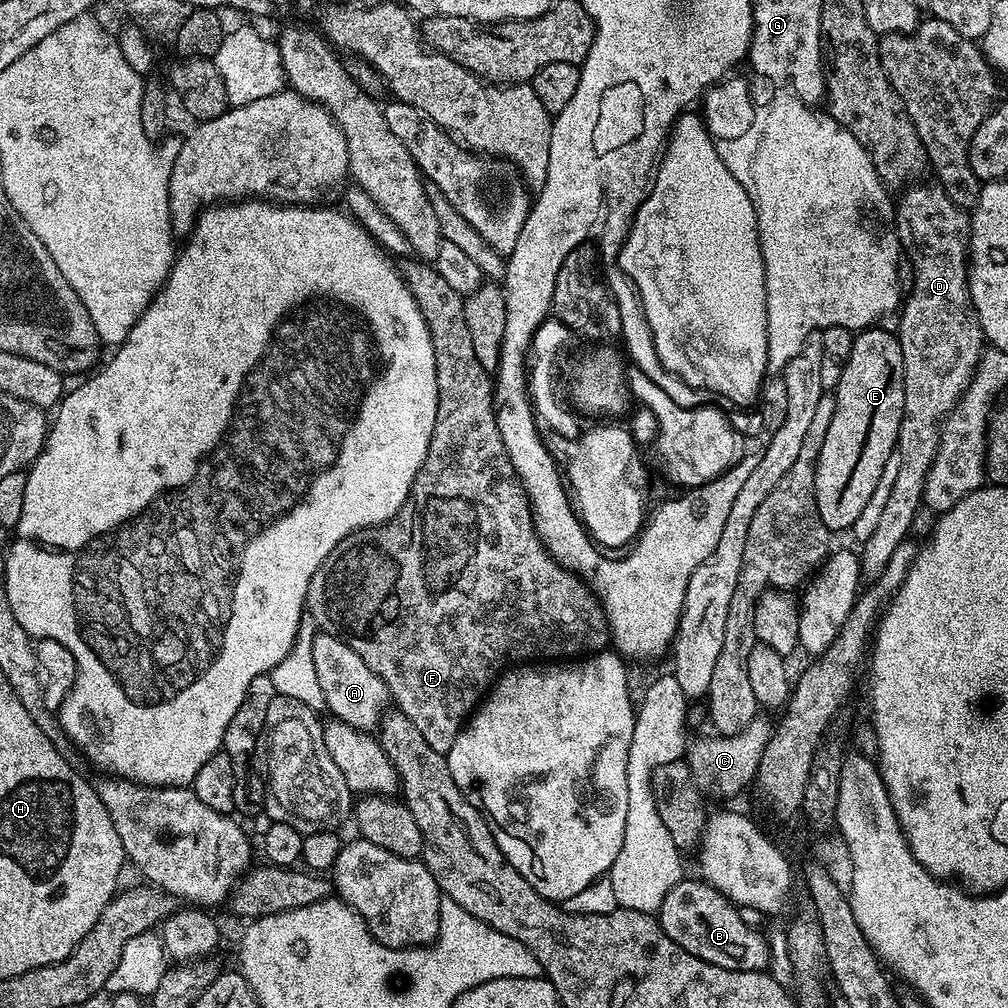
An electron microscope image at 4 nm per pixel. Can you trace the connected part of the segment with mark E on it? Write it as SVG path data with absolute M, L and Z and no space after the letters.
M873 326L855 333L850 350L850 362L846 362L846 370L842 370L842 378L836 383L834 395L834 418L830 418L830 427L826 430L826 438L822 440L822 450L816 459L814 474L814 498L818 506L818 514L828 527L829 533L836 534L851 529L852 524L862 514L866 502L870 502L870 494L874 494L874 486L878 486L878 478L882 478L882 470L886 470L886 462L890 462L890 454L896 450L898 430L904 417L904 375L902 374L902 346L899 335L895 331L887 332L884 326Z

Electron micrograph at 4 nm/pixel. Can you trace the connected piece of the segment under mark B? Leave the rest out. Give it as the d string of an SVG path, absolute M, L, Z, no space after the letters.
M695 879L679 880L666 894L666 898L662 898L658 913L662 930L675 944L714 966L743 972L765 971L768 967L768 941L765 933L751 928L740 917L741 909L717 888L703 879Z

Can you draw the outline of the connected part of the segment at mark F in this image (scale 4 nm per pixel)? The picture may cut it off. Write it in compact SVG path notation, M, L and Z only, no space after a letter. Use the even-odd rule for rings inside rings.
M478 376L478 384L470 384L466 392L454 390L454 396L440 400L434 430L424 443L424 460L420 460L420 468L412 472L412 484L408 484L405 499L401 504L395 504L393 512L385 514L382 520L354 522L352 528L345 530L341 541L310 578L306 608L316 619L317 629L340 637L346 646L350 646L350 650L354 650L354 654L358 654L358 658L362 658L362 662L366 662L366 666L370 666L370 670L374 670L374 674L384 679L384 685L388 687L391 699L399 711L405 712L418 726L418 730L422 730L422 736L426 742L430 742L430 746L434 746L434 750L445 754L450 746L454 746L454 737L464 727L470 713L484 699L488 689L505 671L509 662L552 662L557 658L583 658L605 651L610 644L608 615L604 612L600 597L575 572L571 572L548 553L544 541L536 532L528 491L518 478L502 434L499 433L493 383L490 378L482 376Z

